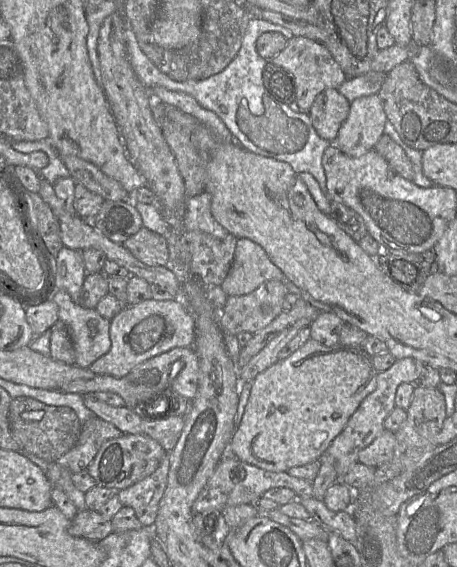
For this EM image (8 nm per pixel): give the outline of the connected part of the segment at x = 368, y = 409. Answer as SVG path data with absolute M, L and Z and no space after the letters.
M406 357L396 359L394 364L385 371L378 372L376 389L367 395L356 411L349 418L345 428L335 437L324 454L333 459L337 473L337 481L358 462L359 452L370 445L381 434L384 428L385 418L392 412L395 406L395 395L398 386L402 383L418 383L425 364L417 359Z

